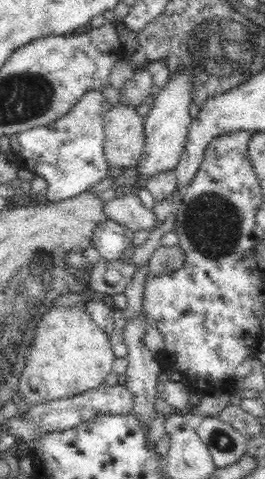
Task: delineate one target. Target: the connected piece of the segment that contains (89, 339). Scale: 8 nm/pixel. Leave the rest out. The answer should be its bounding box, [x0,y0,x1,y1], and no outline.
[18,307,115,405]

